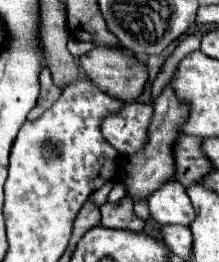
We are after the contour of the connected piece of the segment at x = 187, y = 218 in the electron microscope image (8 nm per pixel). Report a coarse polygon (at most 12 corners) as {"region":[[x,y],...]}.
{"region":[[175,179],[153,191],[151,217],[189,225],[195,217],[187,189]]}

